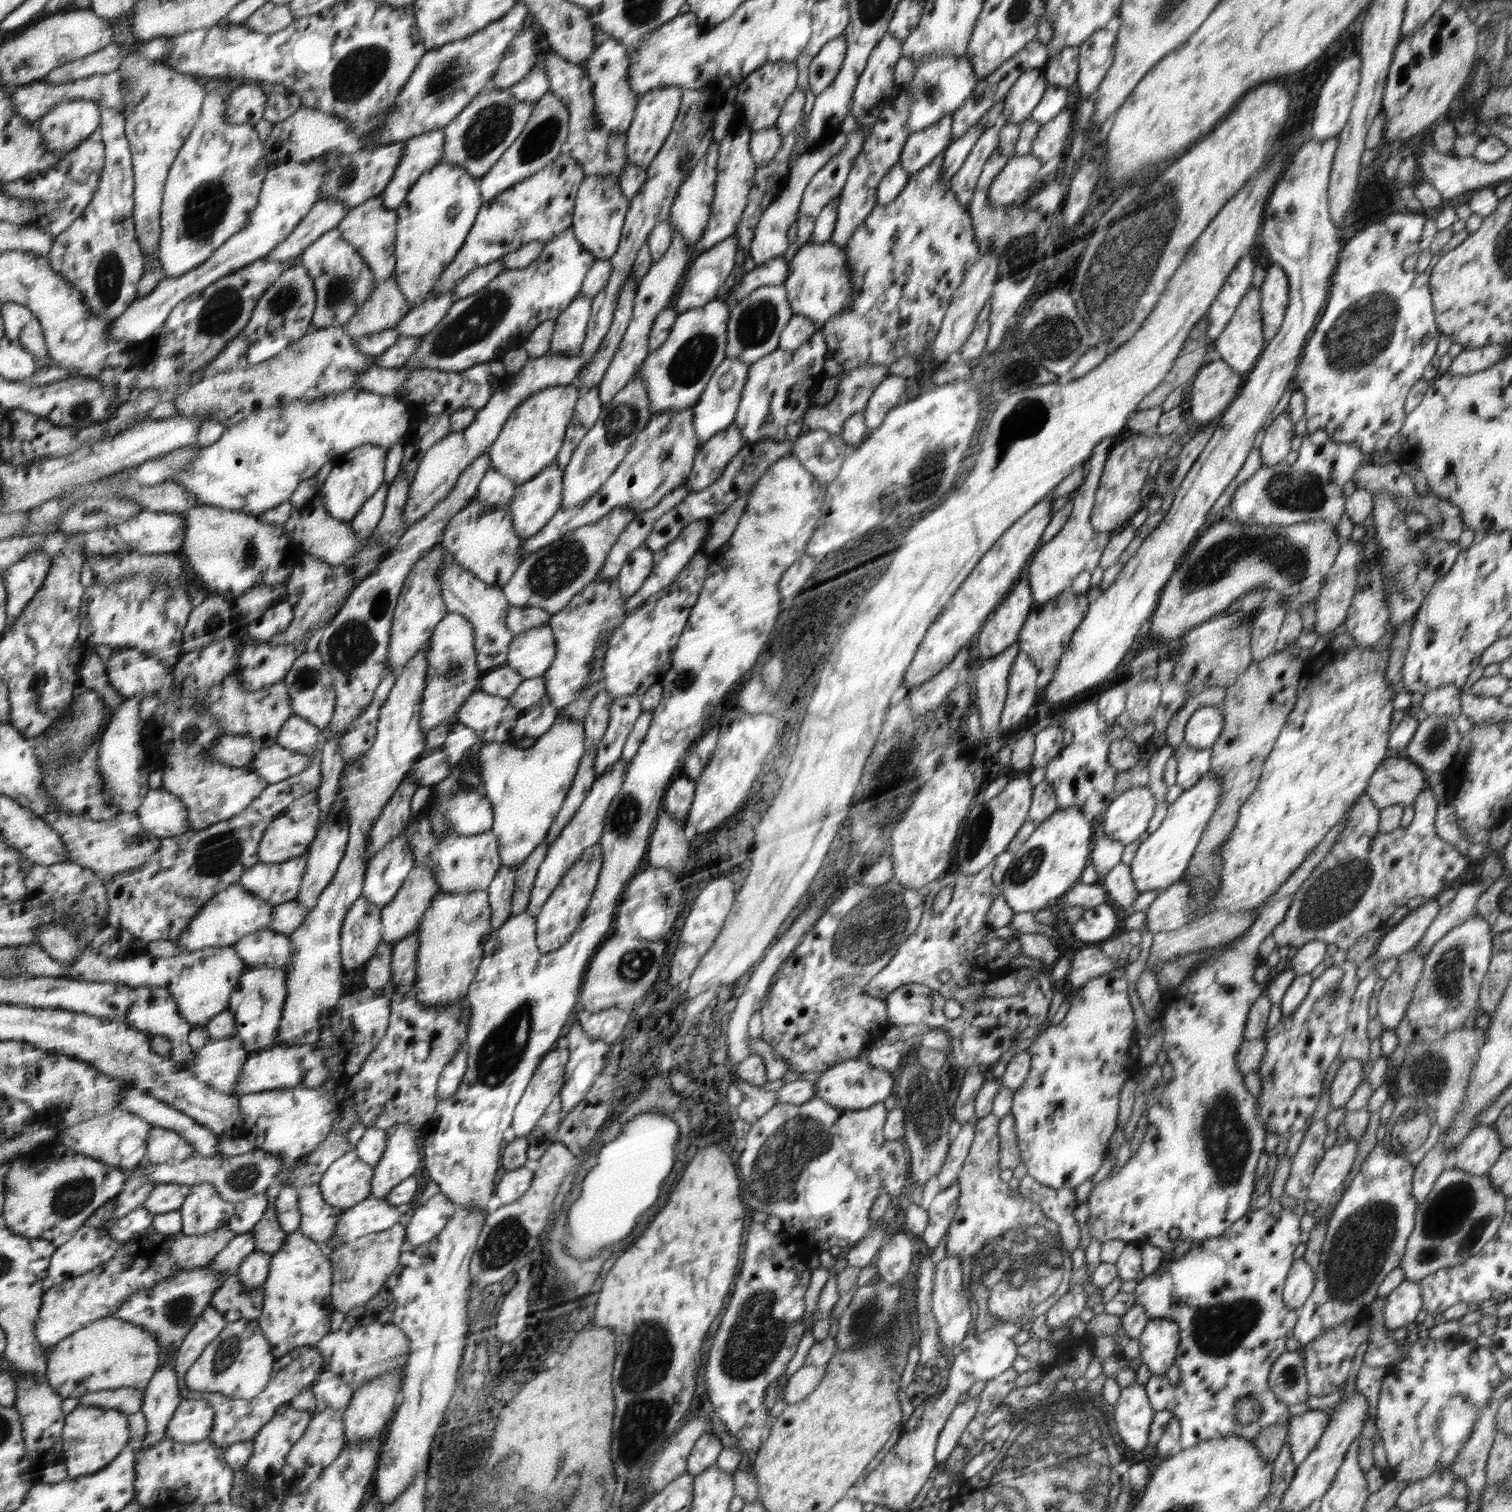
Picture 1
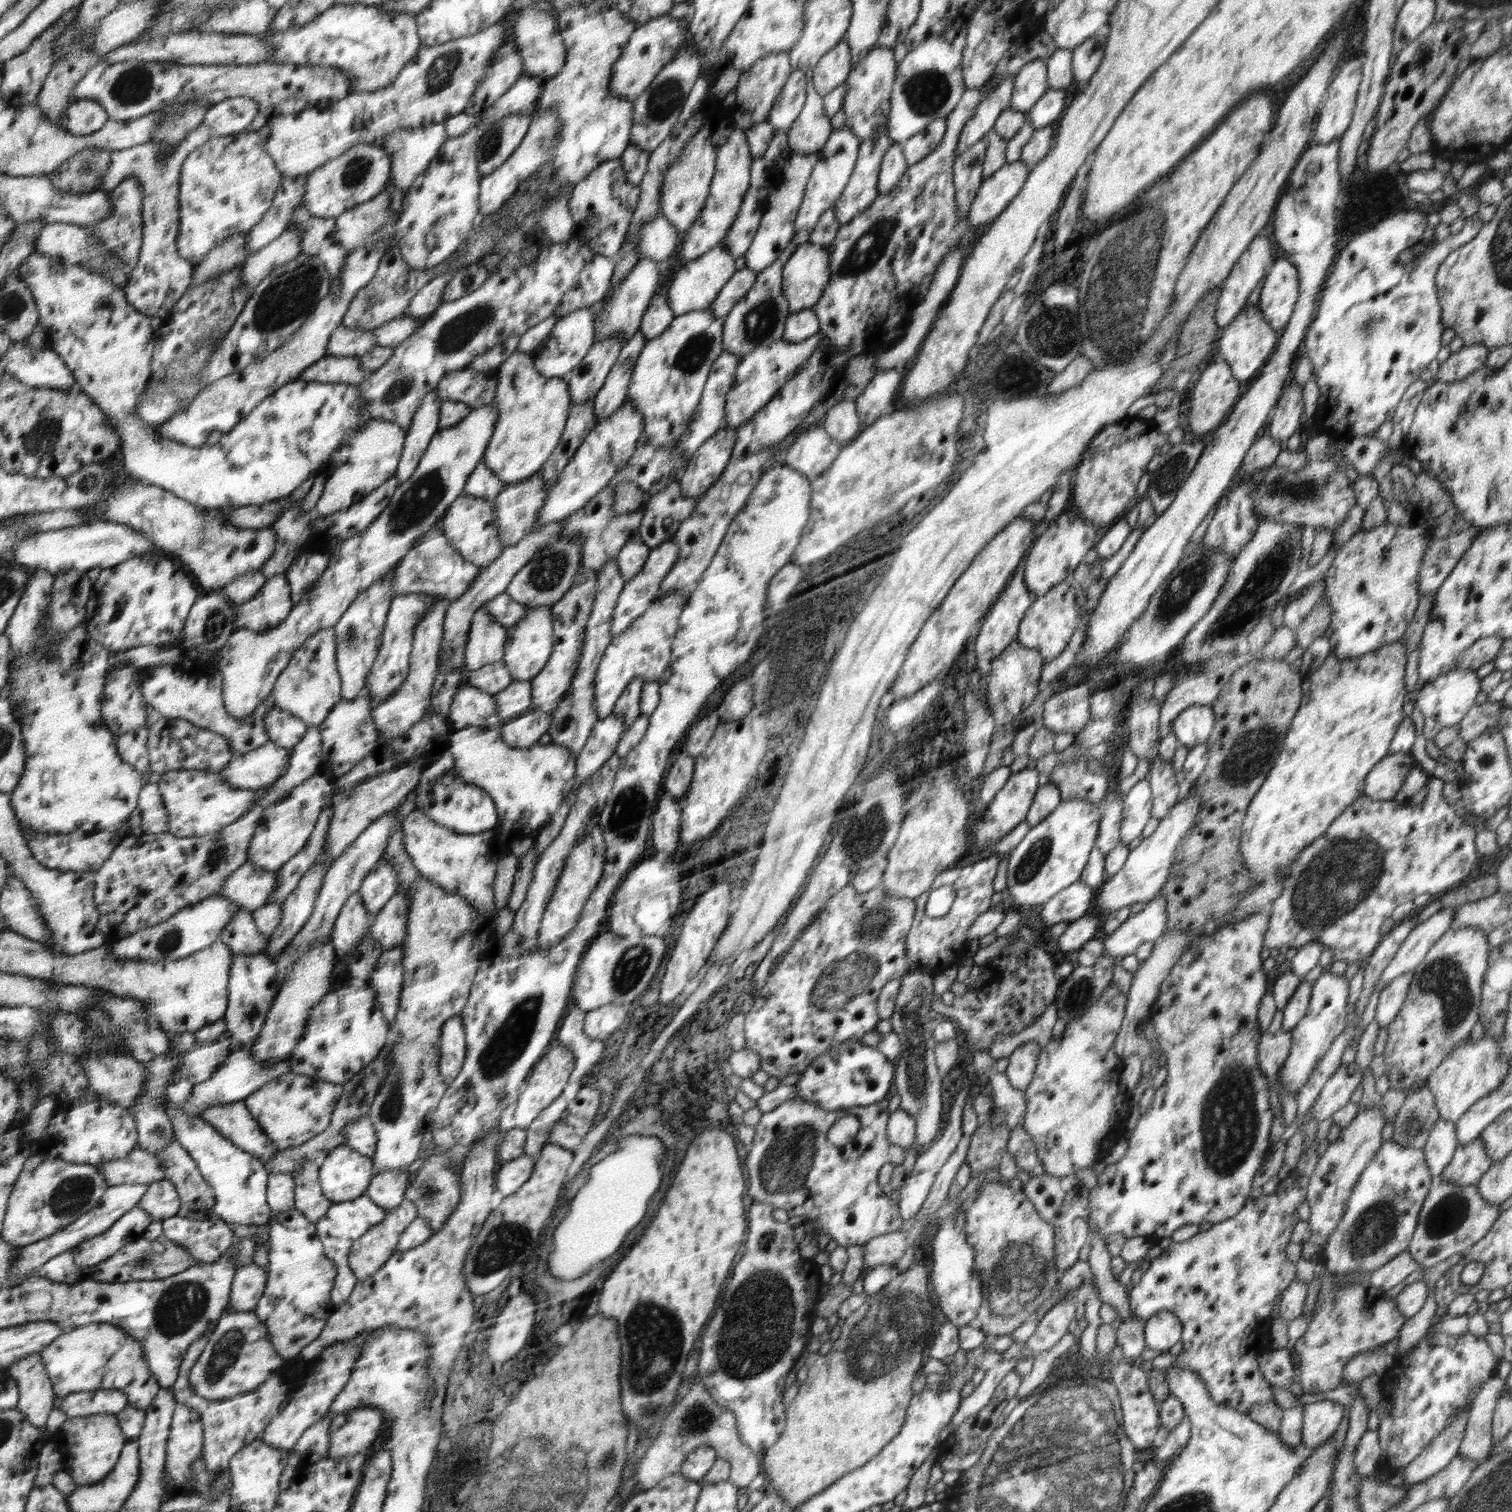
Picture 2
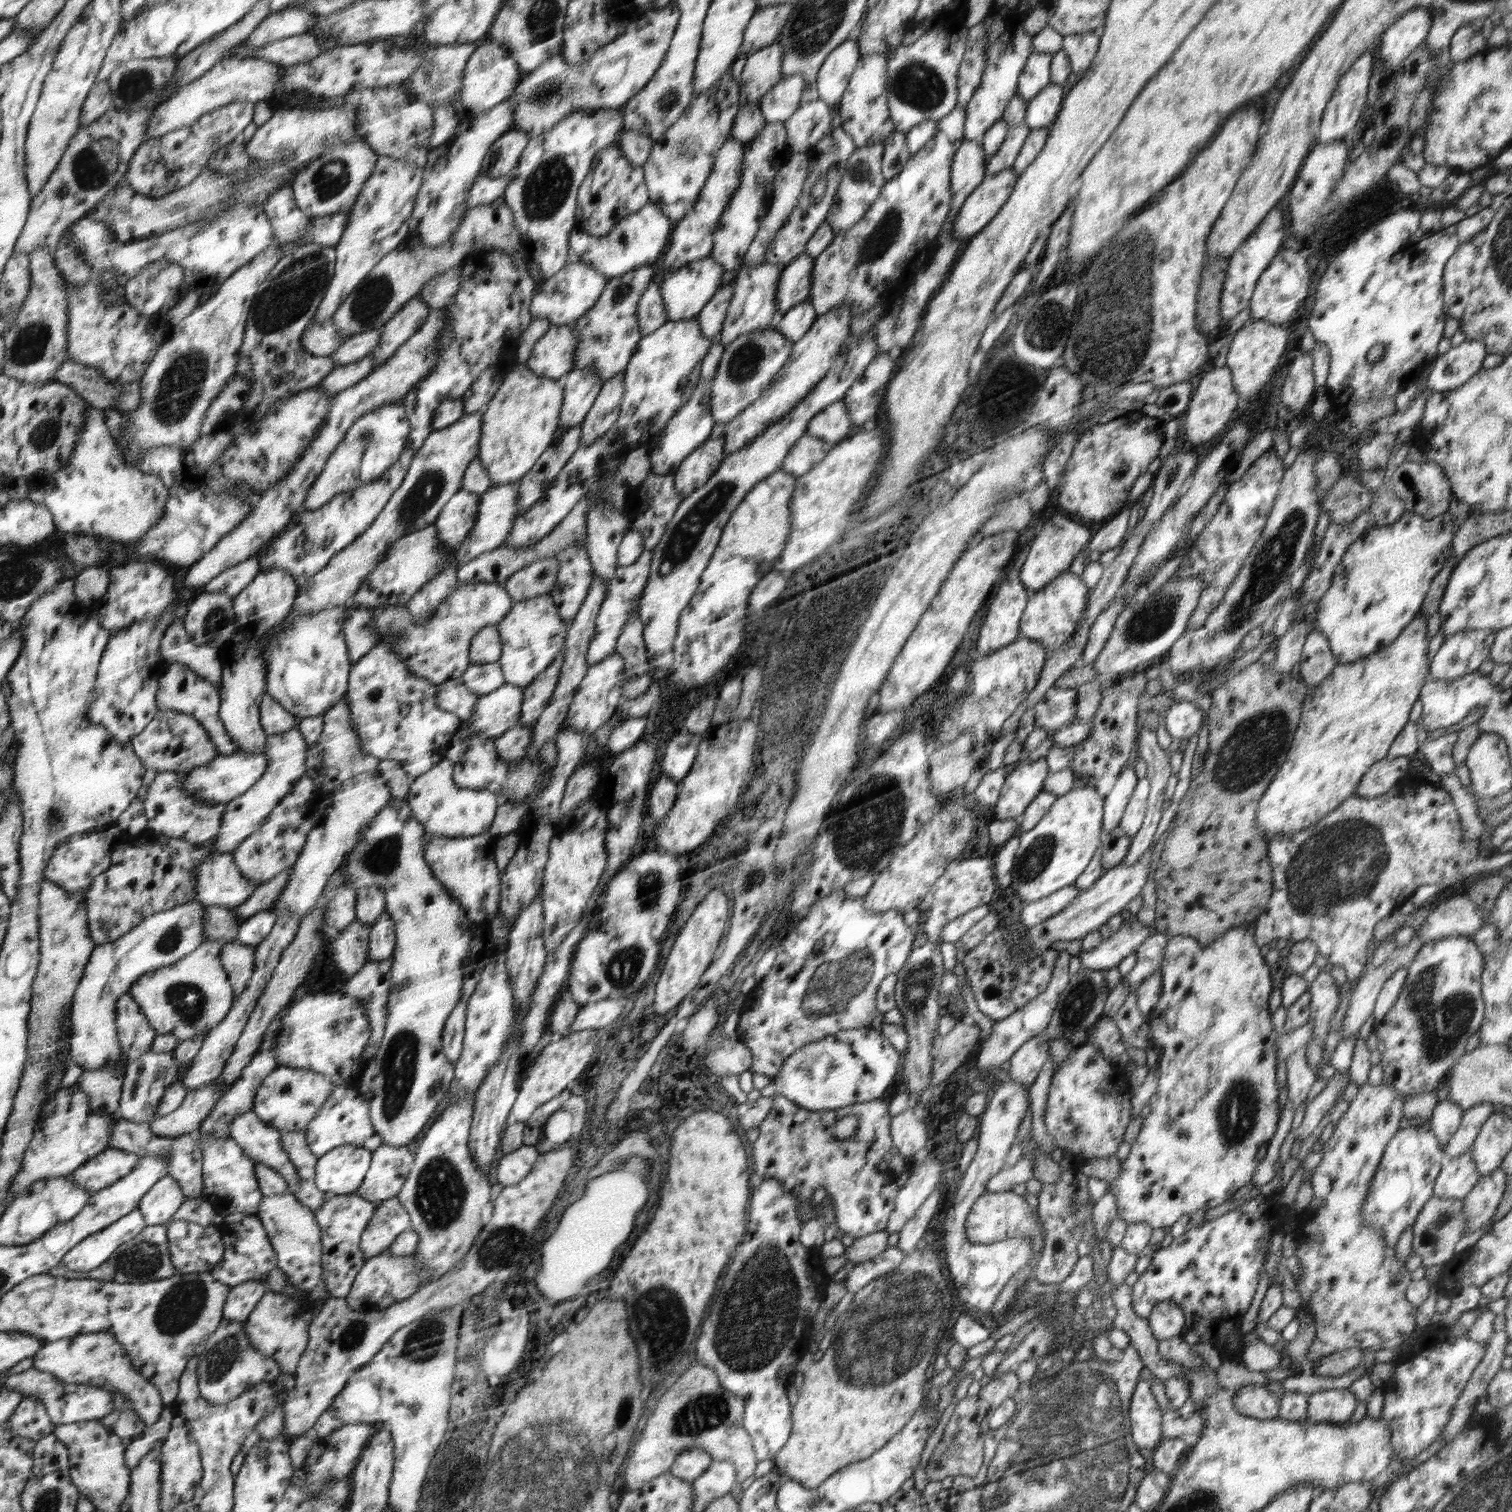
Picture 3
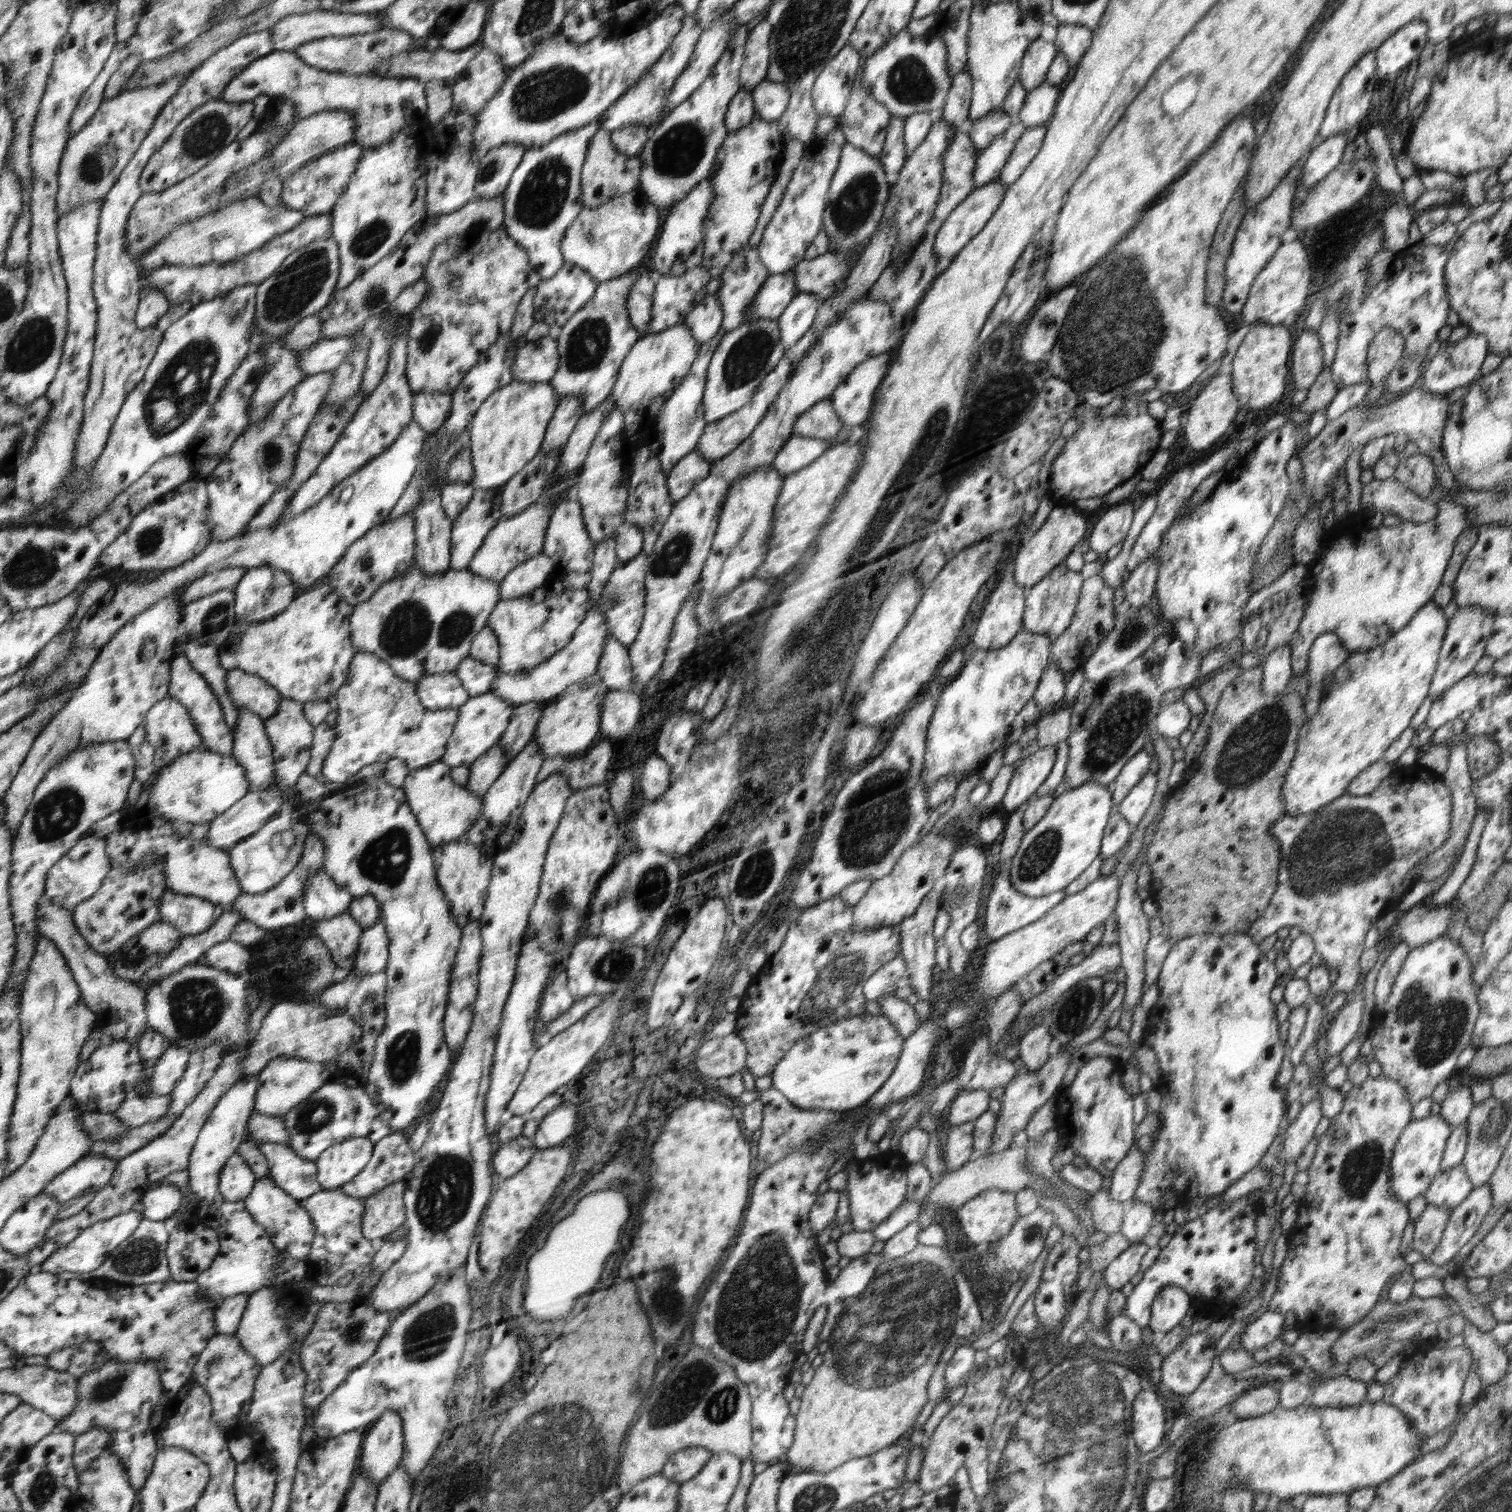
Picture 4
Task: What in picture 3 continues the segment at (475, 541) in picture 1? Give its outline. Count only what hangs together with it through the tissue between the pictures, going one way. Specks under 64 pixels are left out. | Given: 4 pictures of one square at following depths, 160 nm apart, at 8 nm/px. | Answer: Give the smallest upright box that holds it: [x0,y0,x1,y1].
[434,489,480,551]

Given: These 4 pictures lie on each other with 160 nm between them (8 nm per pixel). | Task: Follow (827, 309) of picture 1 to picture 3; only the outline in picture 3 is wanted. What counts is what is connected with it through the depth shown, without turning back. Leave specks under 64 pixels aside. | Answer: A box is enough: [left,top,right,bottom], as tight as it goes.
[776,252,814,316]

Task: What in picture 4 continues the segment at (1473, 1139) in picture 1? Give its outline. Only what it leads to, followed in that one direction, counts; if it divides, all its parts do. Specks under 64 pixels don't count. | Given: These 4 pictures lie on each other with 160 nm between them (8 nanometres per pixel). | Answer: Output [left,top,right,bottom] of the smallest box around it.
[1424,1164,1473,1211]

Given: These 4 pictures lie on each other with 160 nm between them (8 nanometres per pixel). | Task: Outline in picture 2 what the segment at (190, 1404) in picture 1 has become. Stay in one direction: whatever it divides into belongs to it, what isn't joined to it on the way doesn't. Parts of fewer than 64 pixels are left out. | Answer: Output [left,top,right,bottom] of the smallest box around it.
[165,1403,204,1499]

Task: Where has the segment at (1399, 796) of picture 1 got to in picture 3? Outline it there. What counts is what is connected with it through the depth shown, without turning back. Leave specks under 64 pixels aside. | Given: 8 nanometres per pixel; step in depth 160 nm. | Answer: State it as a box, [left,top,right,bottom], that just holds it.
[1357,756,1410,798]

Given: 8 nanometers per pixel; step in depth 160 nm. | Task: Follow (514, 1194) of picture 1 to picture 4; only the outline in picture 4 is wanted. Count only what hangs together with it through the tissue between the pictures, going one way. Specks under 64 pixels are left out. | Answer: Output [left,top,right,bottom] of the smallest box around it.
[493,1135,539,1180]

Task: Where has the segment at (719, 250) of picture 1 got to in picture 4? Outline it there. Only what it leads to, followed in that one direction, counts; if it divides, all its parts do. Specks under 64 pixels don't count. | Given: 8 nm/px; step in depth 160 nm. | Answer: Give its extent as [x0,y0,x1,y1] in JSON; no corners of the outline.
[640,264,712,336]

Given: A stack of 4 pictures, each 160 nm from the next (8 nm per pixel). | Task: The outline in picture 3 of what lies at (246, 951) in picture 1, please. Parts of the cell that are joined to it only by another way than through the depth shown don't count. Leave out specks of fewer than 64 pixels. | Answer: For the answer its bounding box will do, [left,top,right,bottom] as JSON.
[202,906,239,944]

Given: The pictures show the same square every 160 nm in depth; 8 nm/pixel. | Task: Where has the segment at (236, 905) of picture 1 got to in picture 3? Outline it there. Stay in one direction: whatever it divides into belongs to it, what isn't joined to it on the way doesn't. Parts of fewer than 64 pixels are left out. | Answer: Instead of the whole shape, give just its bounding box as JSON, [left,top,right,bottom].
[69,900,206,1070]

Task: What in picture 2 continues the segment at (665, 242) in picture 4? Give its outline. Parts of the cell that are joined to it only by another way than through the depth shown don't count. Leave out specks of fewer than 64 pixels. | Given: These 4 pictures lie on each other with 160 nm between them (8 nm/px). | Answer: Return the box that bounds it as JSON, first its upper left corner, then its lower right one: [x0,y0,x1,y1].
[674,127,753,266]

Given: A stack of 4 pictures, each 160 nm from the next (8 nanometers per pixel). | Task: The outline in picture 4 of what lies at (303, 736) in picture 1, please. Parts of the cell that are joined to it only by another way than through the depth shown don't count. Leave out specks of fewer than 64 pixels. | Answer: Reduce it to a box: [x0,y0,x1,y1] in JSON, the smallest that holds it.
[225,668,280,721]

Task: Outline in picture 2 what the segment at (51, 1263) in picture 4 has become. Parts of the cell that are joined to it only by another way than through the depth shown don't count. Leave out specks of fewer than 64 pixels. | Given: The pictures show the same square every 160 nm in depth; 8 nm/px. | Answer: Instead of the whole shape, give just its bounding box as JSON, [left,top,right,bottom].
[73,1206,150,1267]

